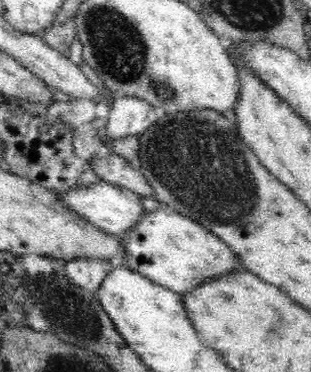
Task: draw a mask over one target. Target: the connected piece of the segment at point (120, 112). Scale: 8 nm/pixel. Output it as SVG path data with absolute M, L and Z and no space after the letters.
M119 94L113 98L107 125L103 129L106 142L124 136L140 135L157 121L154 107L141 98Z

